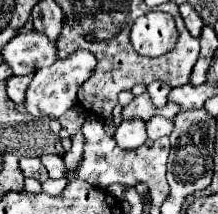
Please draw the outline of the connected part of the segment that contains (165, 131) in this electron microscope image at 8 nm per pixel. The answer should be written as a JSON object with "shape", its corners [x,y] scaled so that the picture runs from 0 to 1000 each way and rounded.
{"shape":[[[711,542],[693,561],[674,561],[674,626],[683,626],[683,654],[729,654],[748,636],[775,636],[794,607],[794,570],[748,551],[748,542]]]}

